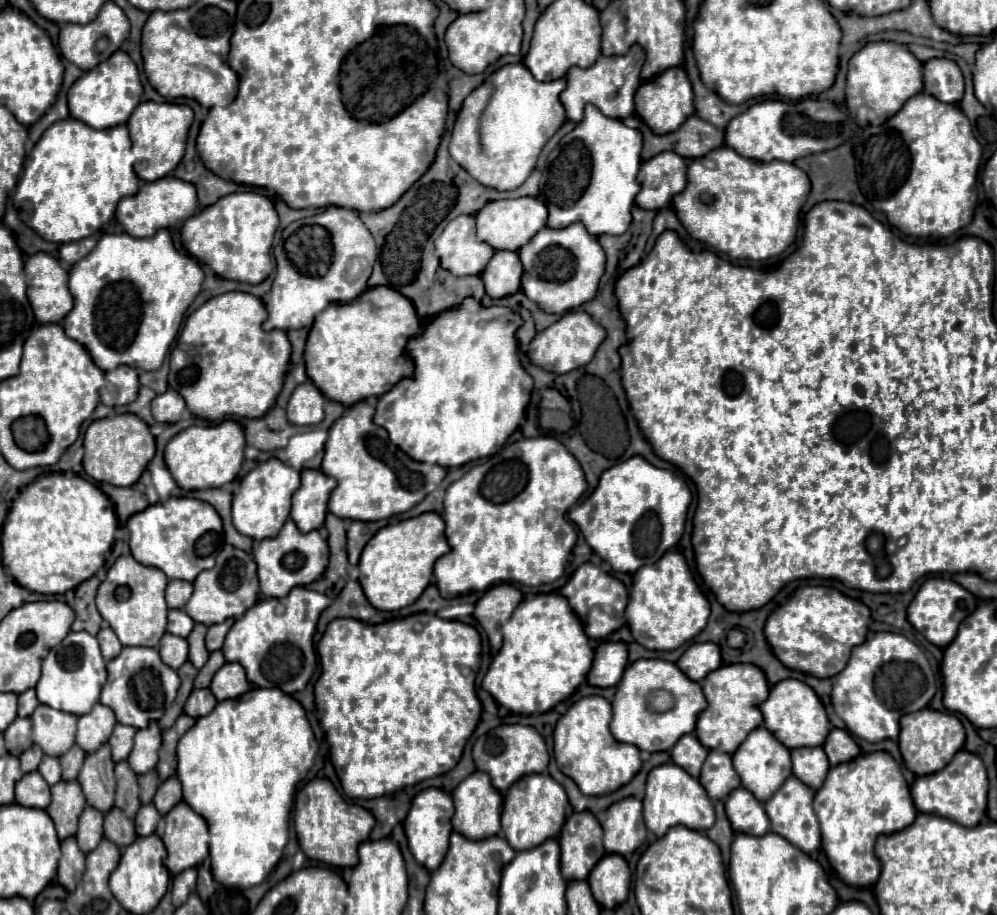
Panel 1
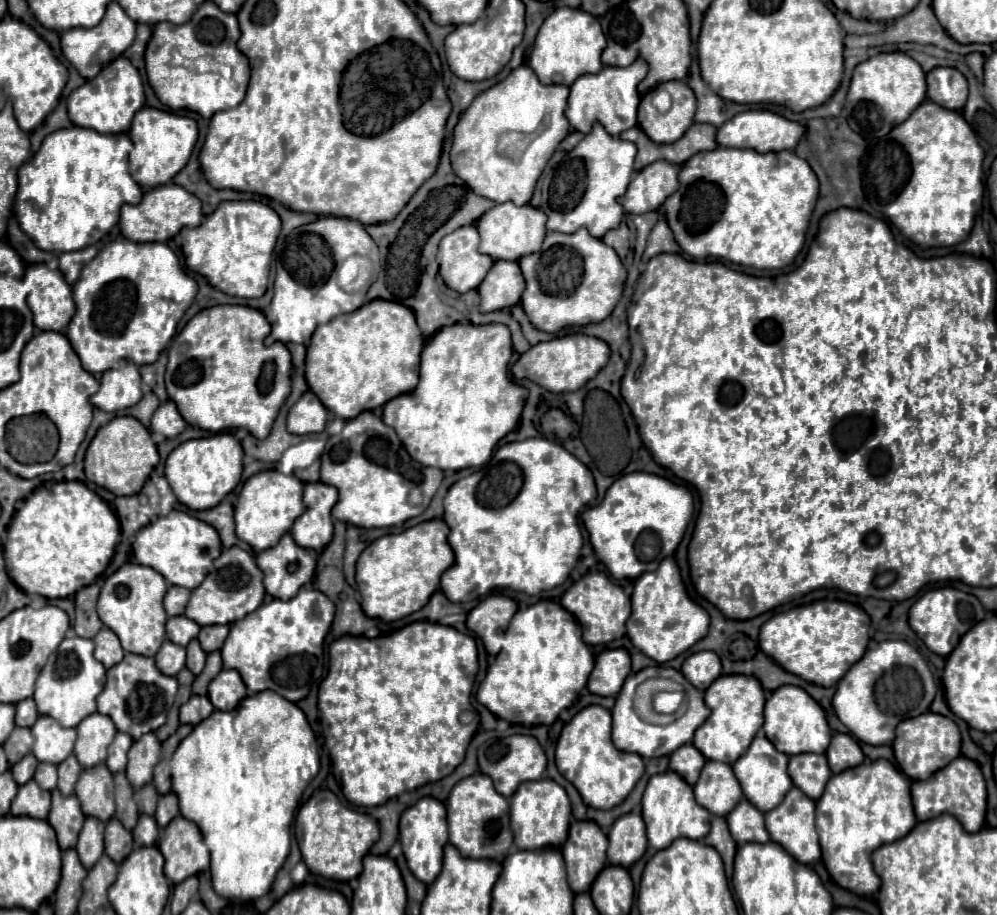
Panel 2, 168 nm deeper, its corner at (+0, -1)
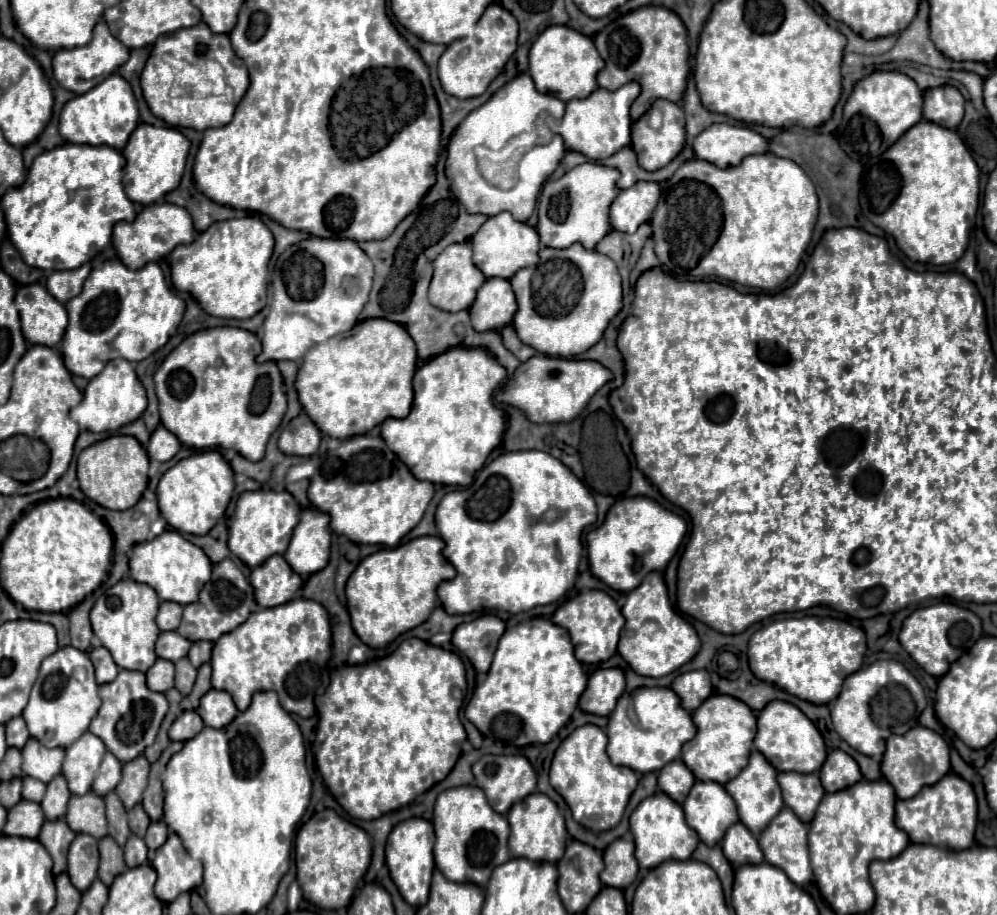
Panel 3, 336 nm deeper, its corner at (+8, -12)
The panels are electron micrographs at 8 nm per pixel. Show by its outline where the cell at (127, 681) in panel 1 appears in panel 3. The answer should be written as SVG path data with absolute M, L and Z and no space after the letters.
M120 670L118 678L114 682L100 686L100 698L102 706L98 714L90 722L90 732L102 738L106 748L116 756L122 758L122 762L130 762L130 758L136 758L144 752L146 746L150 746L158 734L160 722L168 710L168 700L160 692L152 692L146 686L146 674L134 672L134 670Z

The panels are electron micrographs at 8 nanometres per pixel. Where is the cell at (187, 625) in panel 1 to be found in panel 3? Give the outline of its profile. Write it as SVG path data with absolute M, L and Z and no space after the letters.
M160 632L156 642L156 654L170 662L184 658L190 650L190 640L182 638L178 632Z

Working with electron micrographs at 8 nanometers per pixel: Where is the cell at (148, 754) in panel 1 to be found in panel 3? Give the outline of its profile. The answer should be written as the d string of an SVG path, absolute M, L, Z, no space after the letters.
M138 756L122 764L122 780L116 786L116 794L120 796L126 810L142 802L142 792L148 782L148 772L150 772L150 762L146 760L146 756Z

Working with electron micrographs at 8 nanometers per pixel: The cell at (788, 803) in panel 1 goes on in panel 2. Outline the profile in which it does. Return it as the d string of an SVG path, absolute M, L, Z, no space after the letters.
M792 787L786 793L784 801L776 809L766 813L766 829L770 833L770 839L780 847L786 847L786 851L790 851L790 855L794 855L798 863L806 863L806 865L820 859L818 833L814 827L814 807L816 803L812 799L808 799L798 787Z

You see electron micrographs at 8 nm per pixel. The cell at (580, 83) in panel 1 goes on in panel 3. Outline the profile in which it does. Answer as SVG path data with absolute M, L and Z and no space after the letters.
M628 82L618 90L598 88L586 98L574 98L566 102L566 114L554 132L564 138L566 150L574 150L584 154L588 160L604 160L610 154L618 152L622 146L630 144L630 106L640 94L638 82Z

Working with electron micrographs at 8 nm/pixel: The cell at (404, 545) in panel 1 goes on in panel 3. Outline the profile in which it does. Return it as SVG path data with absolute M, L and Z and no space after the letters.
M420 536L406 544L400 544L396 548L384 548L370 556L366 556L358 568L352 572L346 584L346 598L348 598L348 612L352 616L352 628L358 634L358 638L372 646L372 648L384 648L394 638L404 634L406 630L412 630L420 626L430 612L436 608L436 588L444 580L452 580L456 576L456 570L446 558L442 556L444 542L440 536Z

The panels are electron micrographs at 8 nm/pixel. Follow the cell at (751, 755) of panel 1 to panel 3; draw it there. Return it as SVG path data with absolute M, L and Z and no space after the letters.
M756 750L752 752L748 766L742 768L740 774L726 784L726 792L734 798L740 820L746 822L746 826L750 826L750 832L754 836L758 836L766 828L766 822L770 822L770 818L774 818L774 814L778 814L778 810L782 810L784 806L782 790L776 780L776 770Z

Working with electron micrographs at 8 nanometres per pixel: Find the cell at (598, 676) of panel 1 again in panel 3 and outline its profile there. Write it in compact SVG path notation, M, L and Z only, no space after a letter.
M598 668L590 674L580 698L580 708L590 714L608 716L624 692L624 672L620 668Z

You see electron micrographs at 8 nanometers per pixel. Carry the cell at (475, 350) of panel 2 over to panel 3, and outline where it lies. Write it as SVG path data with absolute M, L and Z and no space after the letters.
M454 346L430 358L414 374L414 404L410 414L406 418L386 418L380 424L386 446L390 446L390 450L402 458L402 462L416 478L428 480L432 484L468 486L474 480L474 474L484 466L490 452L502 442L506 416L492 404L492 392L504 378L504 366L498 364L498 360L482 346Z

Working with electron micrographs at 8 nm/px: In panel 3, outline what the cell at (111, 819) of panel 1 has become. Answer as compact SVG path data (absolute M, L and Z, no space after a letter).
M102 838L98 840L98 846L100 846L100 868L98 868L98 878L102 882L106 882L106 886L110 886L110 882L122 874L128 866L124 862L124 854L122 854L122 848L110 838Z

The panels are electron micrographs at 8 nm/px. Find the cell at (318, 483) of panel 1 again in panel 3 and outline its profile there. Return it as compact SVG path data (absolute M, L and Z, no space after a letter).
M304 508L288 544L286 562L302 576L322 570L330 558L330 514L318 508Z

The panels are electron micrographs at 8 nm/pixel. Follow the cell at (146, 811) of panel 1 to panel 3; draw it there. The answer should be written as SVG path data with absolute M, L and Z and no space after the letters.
M132 834L132 836L128 838L126 846L124 846L124 858L126 858L128 868L130 868L130 866L146 864L146 860L148 860L148 848L146 848L146 842L144 842L140 836Z

